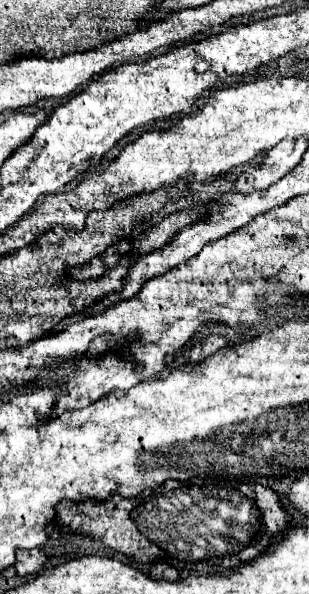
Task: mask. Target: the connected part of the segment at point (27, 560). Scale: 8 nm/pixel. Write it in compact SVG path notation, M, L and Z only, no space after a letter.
M32 548L32 550L18 550L16 552L16 574L18 576L26 576L26 574L36 574L46 562L46 554L40 548Z

